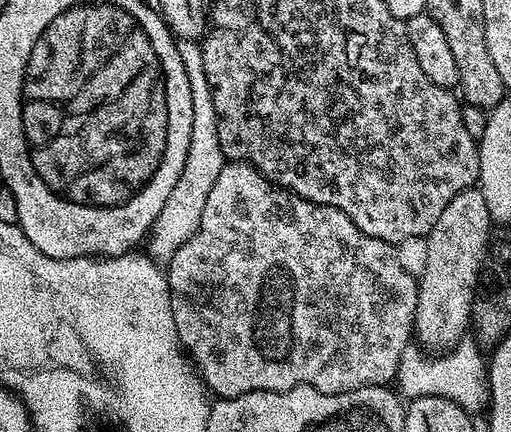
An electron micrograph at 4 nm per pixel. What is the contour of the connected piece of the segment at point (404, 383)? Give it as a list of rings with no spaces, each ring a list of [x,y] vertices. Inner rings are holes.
[[[461,340],[447,352],[437,353],[440,354],[437,358],[431,358],[416,345],[417,343],[411,342],[402,350],[399,366],[396,369],[394,380],[399,393],[405,399],[425,398],[426,396],[446,398],[473,416],[483,415],[489,409],[489,363],[486,361],[485,351],[475,341]]]

